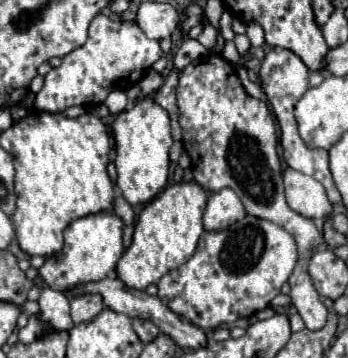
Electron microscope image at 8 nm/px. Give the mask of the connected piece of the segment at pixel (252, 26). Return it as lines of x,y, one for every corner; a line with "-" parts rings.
248,23
248,33
246,35
248,35
252,47
264,45
264,29
258,23

